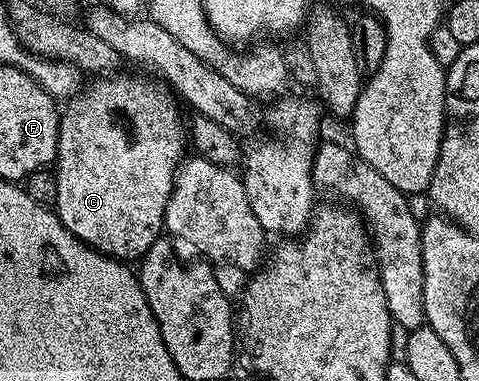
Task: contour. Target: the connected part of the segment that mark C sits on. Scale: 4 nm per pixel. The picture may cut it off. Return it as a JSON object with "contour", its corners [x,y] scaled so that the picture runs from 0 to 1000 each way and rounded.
{"contour":[[[257,189],[240,192],[236,199],[205,199],[194,207],[196,215],[182,223],[161,252],[144,260],[136,270],[121,312],[121,409],[117,417],[117,454],[121,462],[121,538],[117,559],[121,572],[150,609],[154,625],[165,625],[175,643],[190,656],[203,656],[209,667],[219,667],[225,677],[248,682],[294,680],[299,667],[317,651],[326,627],[340,622],[342,585],[347,577],[347,549],[355,507],[363,491],[363,465],[372,459],[372,441],[384,423],[380,404],[380,362],[384,373],[384,320],[372,310],[361,273],[355,268],[359,239],[344,215],[319,210],[322,215],[288,215],[271,205]]]}

